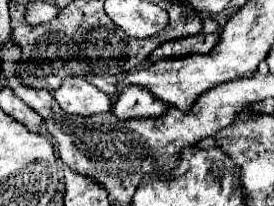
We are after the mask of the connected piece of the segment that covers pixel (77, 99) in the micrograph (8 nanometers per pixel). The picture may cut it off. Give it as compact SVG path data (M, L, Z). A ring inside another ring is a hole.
M66 78L64 84L54 92L54 98L60 104L60 108L68 114L92 116L108 112L112 108L112 98L100 92L84 78Z

